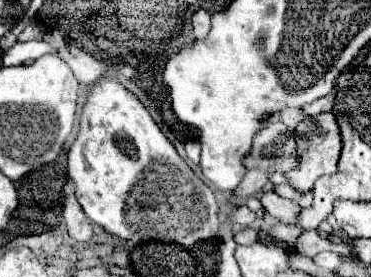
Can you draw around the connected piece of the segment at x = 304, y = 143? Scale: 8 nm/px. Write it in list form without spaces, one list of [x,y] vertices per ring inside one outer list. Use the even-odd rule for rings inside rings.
[[[332,111],[320,113],[316,117],[306,117],[304,121],[300,121],[298,127],[296,127],[296,157],[298,157],[298,167],[284,173],[288,185],[292,185],[298,193],[308,193],[318,177],[330,175],[330,173],[336,171],[340,149],[342,149],[342,141],[340,141],[338,123],[336,123],[336,117],[334,117]]]

